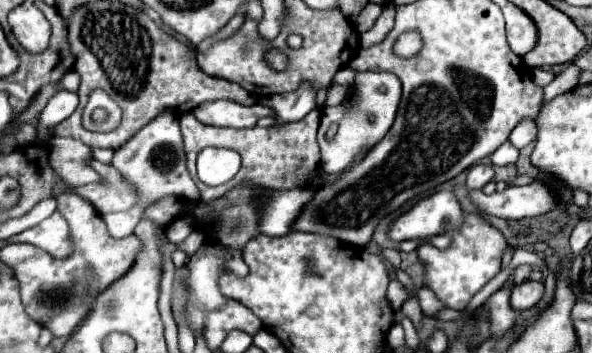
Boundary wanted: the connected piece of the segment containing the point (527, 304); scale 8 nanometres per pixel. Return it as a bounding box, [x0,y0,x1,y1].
[511,280,545,310]

